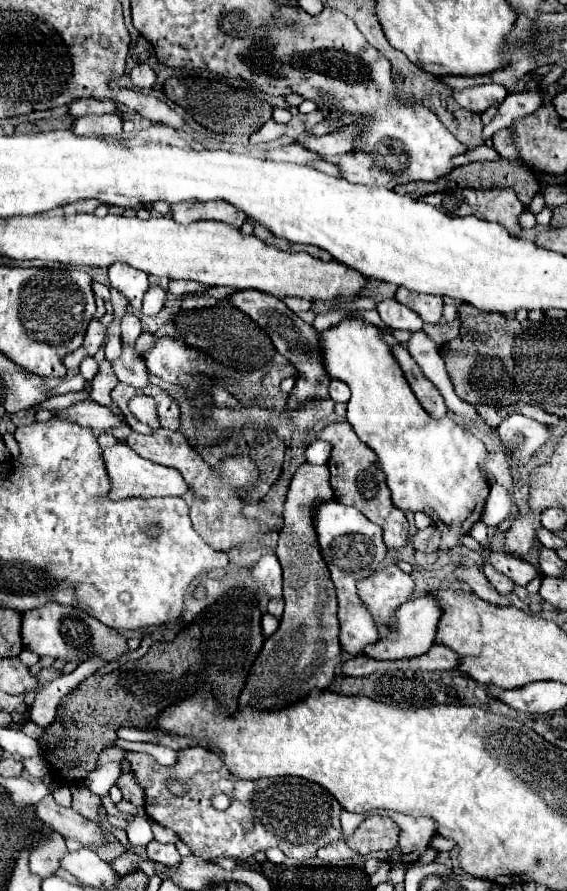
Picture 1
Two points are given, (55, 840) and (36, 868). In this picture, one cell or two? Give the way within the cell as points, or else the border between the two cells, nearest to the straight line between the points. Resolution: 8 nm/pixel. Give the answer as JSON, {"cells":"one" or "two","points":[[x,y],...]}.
{"cells":"one","points":[[44,854]]}

